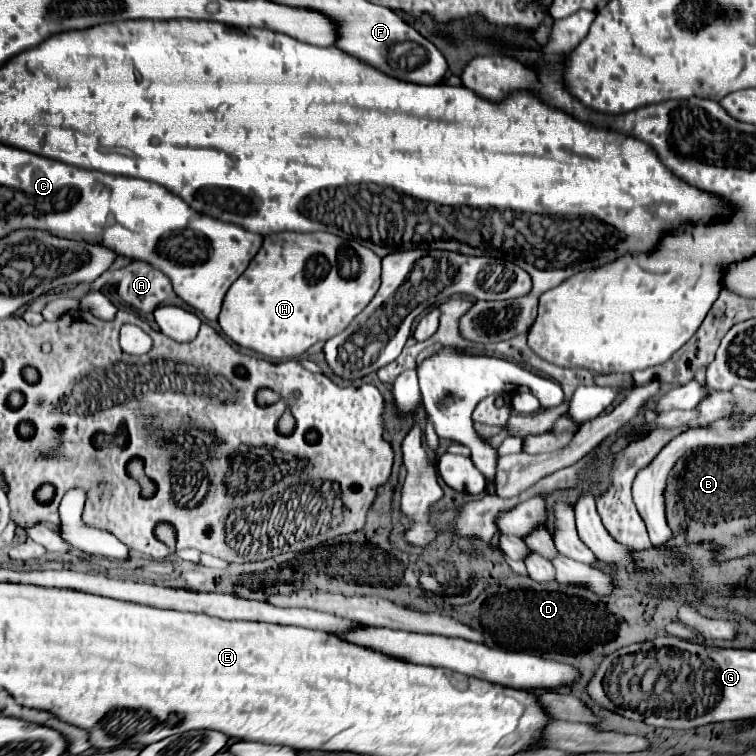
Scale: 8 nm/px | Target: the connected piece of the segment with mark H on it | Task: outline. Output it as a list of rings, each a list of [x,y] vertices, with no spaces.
[[[278,232],[278,236],[264,236],[246,272],[226,292],[218,324],[242,348],[266,358],[298,358],[316,342],[326,342],[340,334],[370,304],[380,288],[380,272],[380,258],[370,248],[330,232]]]

